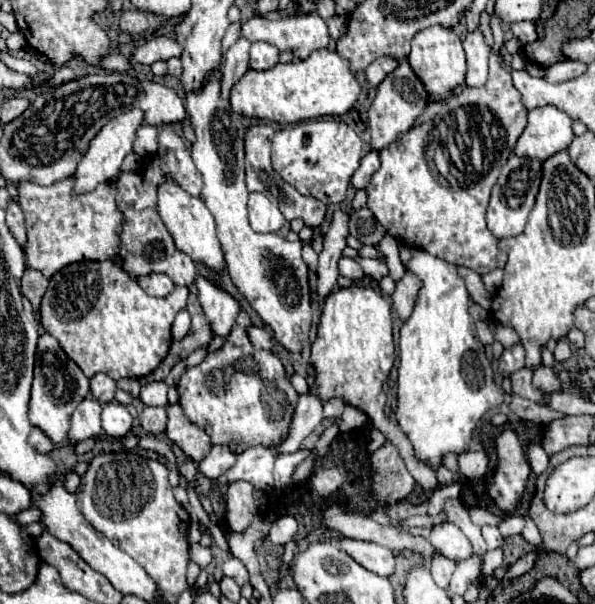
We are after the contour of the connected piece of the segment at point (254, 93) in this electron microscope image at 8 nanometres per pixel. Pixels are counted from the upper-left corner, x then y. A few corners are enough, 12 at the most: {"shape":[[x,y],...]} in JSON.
{"shape":[[349,61],[247,71],[231,89],[245,117],[297,123],[341,117],[361,85]]}

